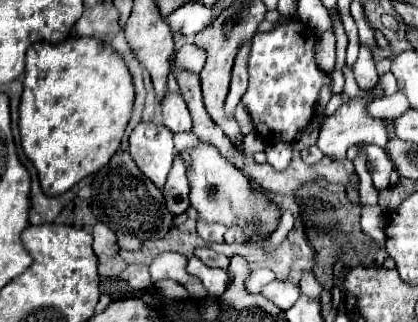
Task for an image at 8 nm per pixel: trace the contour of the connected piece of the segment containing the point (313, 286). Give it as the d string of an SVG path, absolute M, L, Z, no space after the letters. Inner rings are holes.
M305 273L305 275L303 275L303 279L301 279L301 283L299 283L299 289L301 289L303 295L313 297L315 301L321 299L321 291L323 291L323 287L317 283L317 279L313 277L313 273Z

